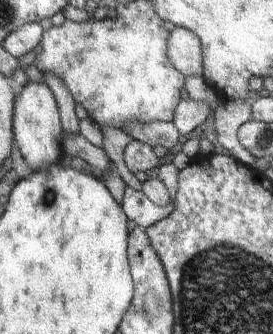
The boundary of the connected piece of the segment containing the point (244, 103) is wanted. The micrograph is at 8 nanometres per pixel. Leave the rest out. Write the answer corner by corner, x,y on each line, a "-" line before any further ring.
227,98
218,99
218,103
213,111
213,130
215,138
221,148
225,148
230,155
241,164
249,168
256,169
252,166
252,157
240,144
236,137
239,126
245,121
251,119
250,103
248,99
237,99
231,101

